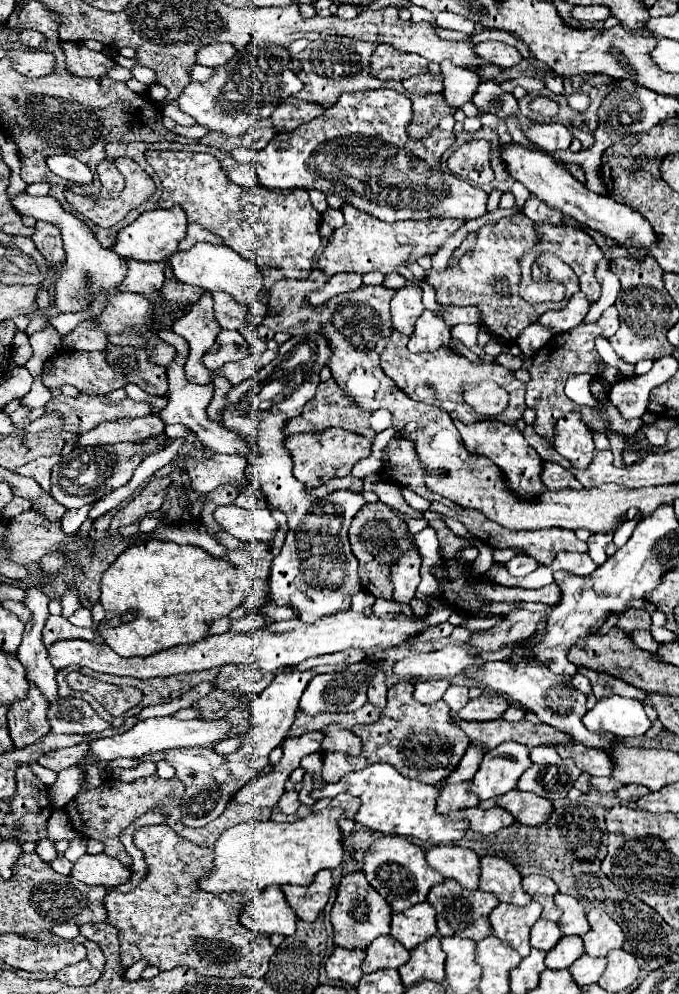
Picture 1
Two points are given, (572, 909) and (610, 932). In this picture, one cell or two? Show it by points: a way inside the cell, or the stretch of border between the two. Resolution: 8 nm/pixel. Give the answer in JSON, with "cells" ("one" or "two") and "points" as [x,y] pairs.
{"cells":"two","points":[[582,937],[590,930],[589,921],[586,917],[587,908]]}

